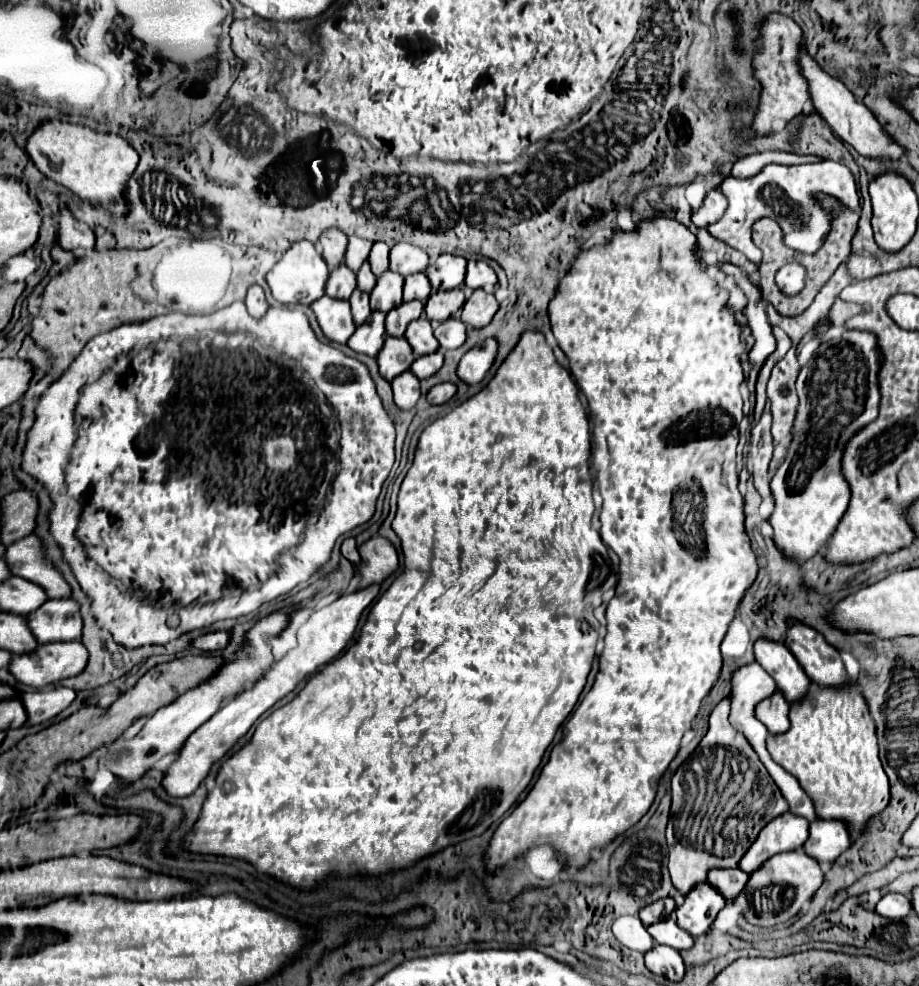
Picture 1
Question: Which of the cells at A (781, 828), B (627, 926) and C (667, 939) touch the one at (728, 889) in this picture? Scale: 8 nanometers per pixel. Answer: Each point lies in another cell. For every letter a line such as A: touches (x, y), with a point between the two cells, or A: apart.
A: touches (743, 870)
B: apart
C: apart

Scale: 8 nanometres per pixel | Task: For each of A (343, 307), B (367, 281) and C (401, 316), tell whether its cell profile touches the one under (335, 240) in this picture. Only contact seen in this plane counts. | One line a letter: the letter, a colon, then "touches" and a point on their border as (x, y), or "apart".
A: apart
B: apart
C: apart

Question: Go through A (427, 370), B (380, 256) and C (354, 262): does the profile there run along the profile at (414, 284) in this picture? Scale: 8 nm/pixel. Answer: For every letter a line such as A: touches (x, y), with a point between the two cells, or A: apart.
A: apart
B: apart
C: apart

